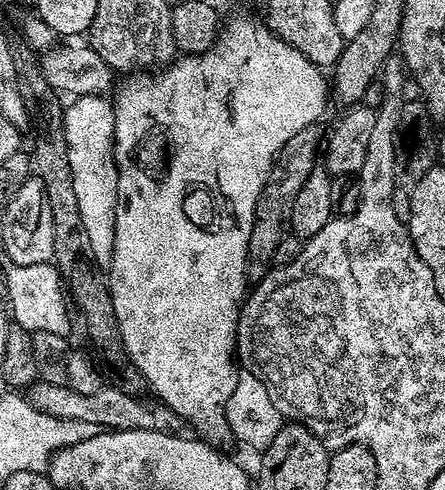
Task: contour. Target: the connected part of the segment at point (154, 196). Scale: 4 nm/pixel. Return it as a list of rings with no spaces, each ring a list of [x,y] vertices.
[[[236,16],[229,24],[227,21],[227,23],[221,27],[216,41],[214,41],[206,51],[181,55],[179,58],[173,59],[167,66],[161,67],[156,71],[137,70],[125,75],[123,77],[125,80],[122,81],[121,84],[119,81],[118,87],[114,92],[114,99],[111,101],[112,109],[116,115],[116,121],[114,122],[114,148],[116,150],[116,169],[118,170],[118,194],[116,195],[116,221],[114,222],[114,258],[106,265],[106,275],[108,278],[110,298],[114,302],[114,318],[118,318],[118,330],[122,334],[124,352],[128,355],[128,360],[134,362],[134,366],[138,366],[138,370],[146,378],[148,388],[150,392],[153,392],[151,395],[155,397],[159,403],[170,406],[170,410],[174,410],[174,414],[181,416],[189,429],[197,428],[197,430],[201,432],[197,433],[199,433],[205,441],[211,442],[216,446],[222,445],[223,440],[226,439],[227,436],[230,436],[230,413],[228,403],[236,389],[236,378],[238,375],[238,364],[234,359],[234,353],[236,351],[236,327],[240,321],[240,309],[246,299],[246,288],[244,292],[244,284],[246,285],[250,230],[254,226],[256,203],[262,194],[264,183],[272,169],[272,163],[275,162],[276,155],[282,150],[282,146],[286,146],[286,142],[290,142],[290,138],[294,138],[294,134],[298,134],[298,130],[317,123],[317,121],[321,119],[319,116],[323,114],[324,107],[330,104],[330,84],[326,76],[324,80],[324,76],[325,73],[317,68],[314,62],[310,62],[310,58],[306,58],[301,52],[296,50],[294,46],[290,46],[286,43],[281,36],[277,36],[263,19],[255,20],[252,16]]]

